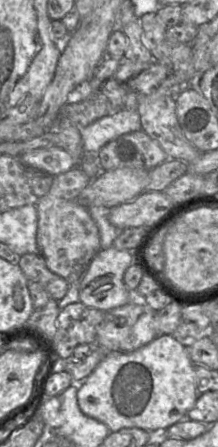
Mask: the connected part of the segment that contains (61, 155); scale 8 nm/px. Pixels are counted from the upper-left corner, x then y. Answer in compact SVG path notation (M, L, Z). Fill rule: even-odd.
M61 147L32 150L21 155L19 159L26 166L51 176L68 172L76 166L73 157Z

